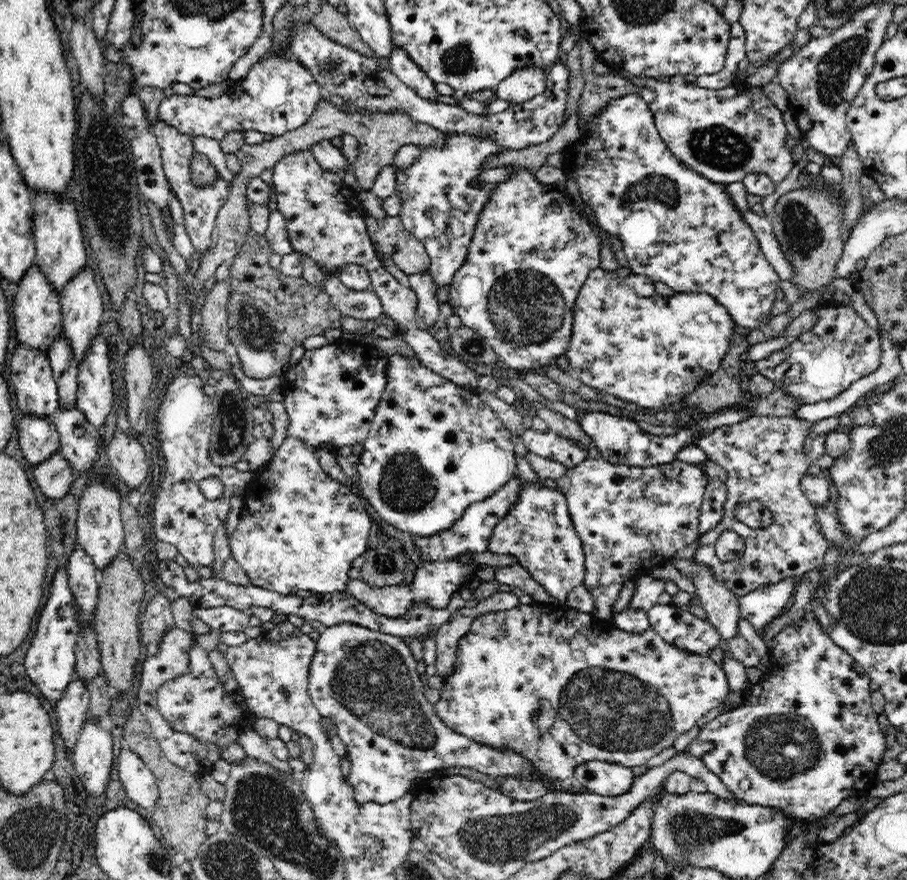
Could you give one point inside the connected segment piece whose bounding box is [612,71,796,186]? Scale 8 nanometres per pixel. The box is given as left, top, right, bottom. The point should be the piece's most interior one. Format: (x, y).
(725, 134)

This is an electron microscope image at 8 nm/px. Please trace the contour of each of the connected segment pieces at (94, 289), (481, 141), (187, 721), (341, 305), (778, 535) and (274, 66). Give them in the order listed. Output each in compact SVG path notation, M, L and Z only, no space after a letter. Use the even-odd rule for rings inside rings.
M90 267L82 269L75 277L67 282L66 288L60 296L62 313L62 331L64 340L68 341L69 348L72 349L73 360L84 360L87 350L91 348L91 342L100 333L100 318L104 312L104 302L102 302L102 292L96 285L94 272Z
M449 131L440 147L423 148L423 154L413 166L408 169L394 167L397 170L396 194L402 200L402 211L398 218L401 219L405 230L425 246L430 261L428 272L439 288L448 288L453 282L455 272L467 261L468 249L479 222L480 212L490 201L492 190L496 188L496 184L472 185L472 180L482 173L482 164L490 154L504 154L504 148L490 135Z
M195 635L190 651L192 667L189 673L166 681L160 687L156 697L157 707L174 730L195 735L223 751L230 742L237 740L240 733L251 730L255 718L240 694L228 693L222 687L209 660L209 652L197 644Z
M325 274L325 293L343 316L360 320L376 320L383 313L384 306L372 290L354 291L347 288L338 275Z
M753 416L739 422L736 426L724 426L720 429L716 428L708 434L700 434L700 442L695 444L707 454L709 460L720 464L728 472L728 480L725 482L727 498L724 503L724 516L712 530L708 530L706 534L700 534L699 545L693 553L692 561L696 561L696 565L706 565L712 571L712 577L716 577L716 581L738 596L744 596L748 592L758 590L758 588L768 586L768 584L776 584L776 582L788 577L799 580L802 574L818 568L823 563L828 544L825 544L824 536L821 536L820 531L818 531L816 509L800 486L800 478L806 474L808 467L814 461L814 458L804 456L804 440L809 437L812 427L813 424L810 421L796 416ZM748 500L759 500L763 502L764 506L769 506L773 512L769 528L753 529L736 518L734 508L740 502L748 502ZM726 530L733 530L744 540L743 555L735 561L724 562L718 558L715 551L720 534Z
M270 53L254 64L243 79L230 81L227 92L220 94L217 98L178 93L165 97L159 106L158 120L168 123L182 134L192 137L206 136L216 140L222 140L228 132L232 131L258 130L266 134L281 135L302 126L314 112L318 100L324 97L324 90L314 81L312 73L299 60L286 53Z

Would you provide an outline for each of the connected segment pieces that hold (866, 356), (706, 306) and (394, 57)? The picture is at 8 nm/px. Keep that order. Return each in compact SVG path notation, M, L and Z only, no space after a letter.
M828 303L816 306L813 312L817 320L811 330L802 332L788 347L755 362L756 370L769 378L776 389L797 398L802 405L836 398L853 382L872 374L880 366L883 354L879 335L851 304Z
M601 266L591 270L587 276L584 286L580 288L578 298L573 306L573 329L571 334L571 343L565 354L569 360L571 371L585 385L592 387L597 392L608 393L611 398L618 397L622 400L637 404L643 410L655 411L661 414L669 407L678 407L684 396L691 393L702 382L709 373L714 373L719 368L724 355L730 350L732 333L736 333L734 327L735 320L727 311L725 306L722 306L714 297L704 293L678 292L669 297L653 295L651 298L640 297L630 289L623 280L620 280L616 270L604 270Z
M404 49L391 50L389 56L390 70L411 88L418 96L428 99L430 102L438 103L435 82L422 70Z

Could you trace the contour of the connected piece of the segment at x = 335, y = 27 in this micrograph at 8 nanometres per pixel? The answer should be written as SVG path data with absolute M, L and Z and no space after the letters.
M330 3L322 4L320 10L311 18L311 23L330 40L358 51L368 58L379 60L372 48L362 40L359 32L351 26L346 15Z

